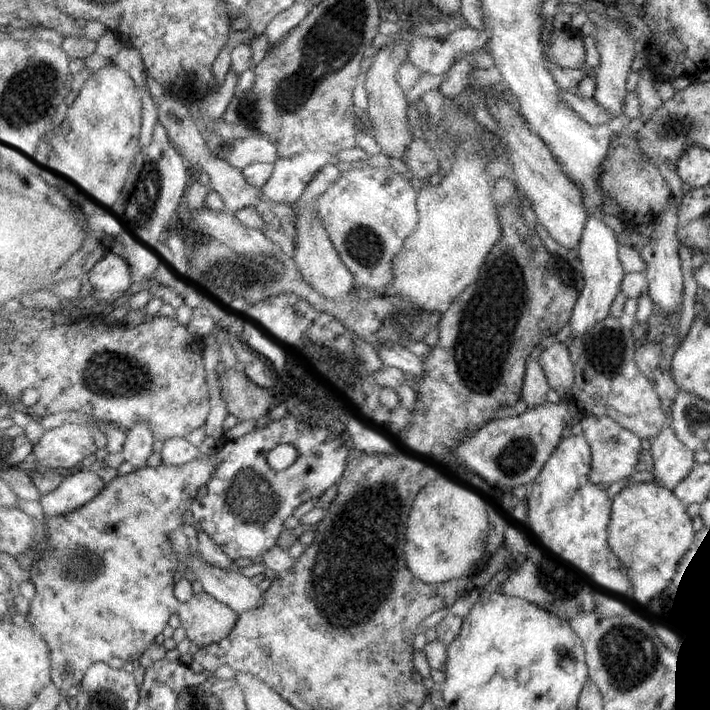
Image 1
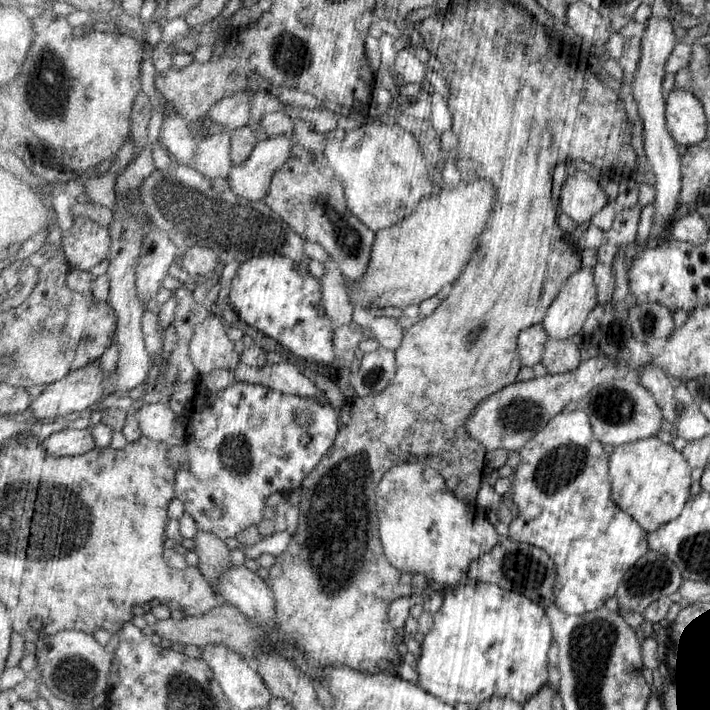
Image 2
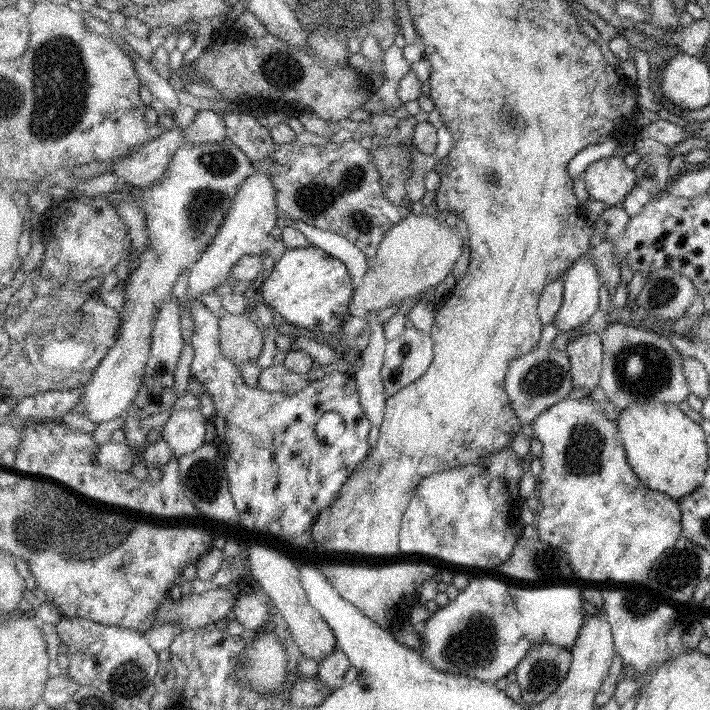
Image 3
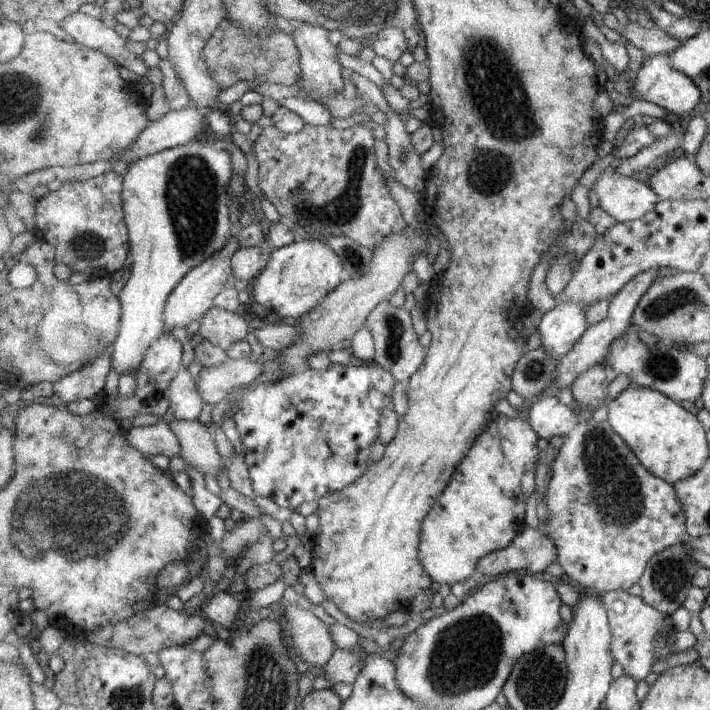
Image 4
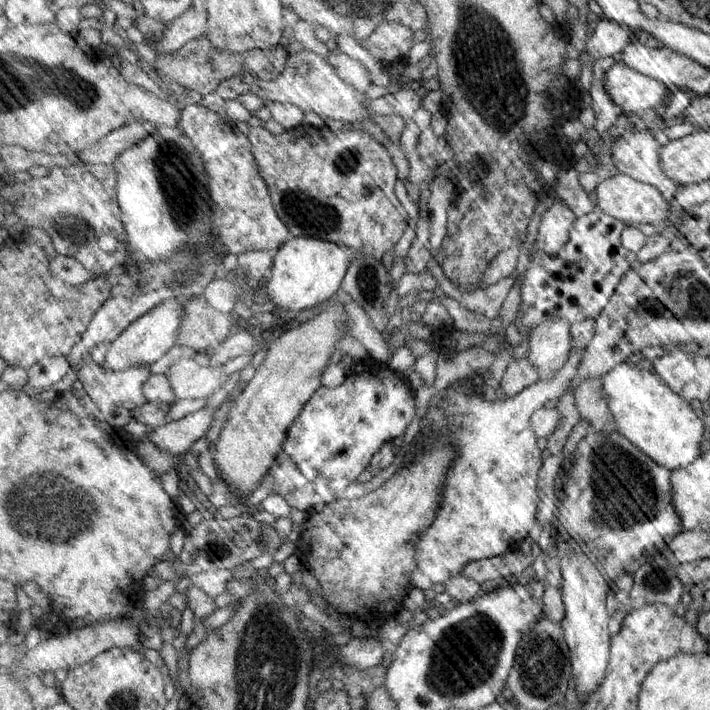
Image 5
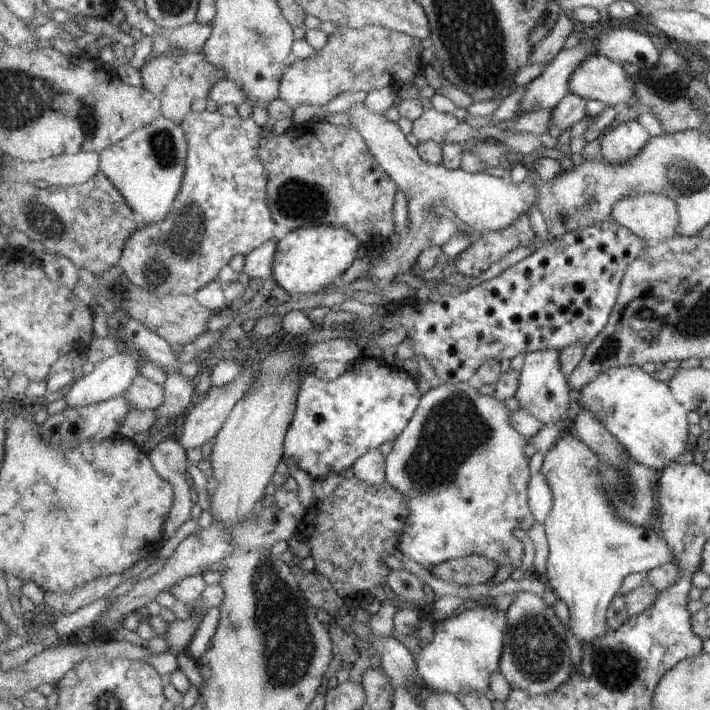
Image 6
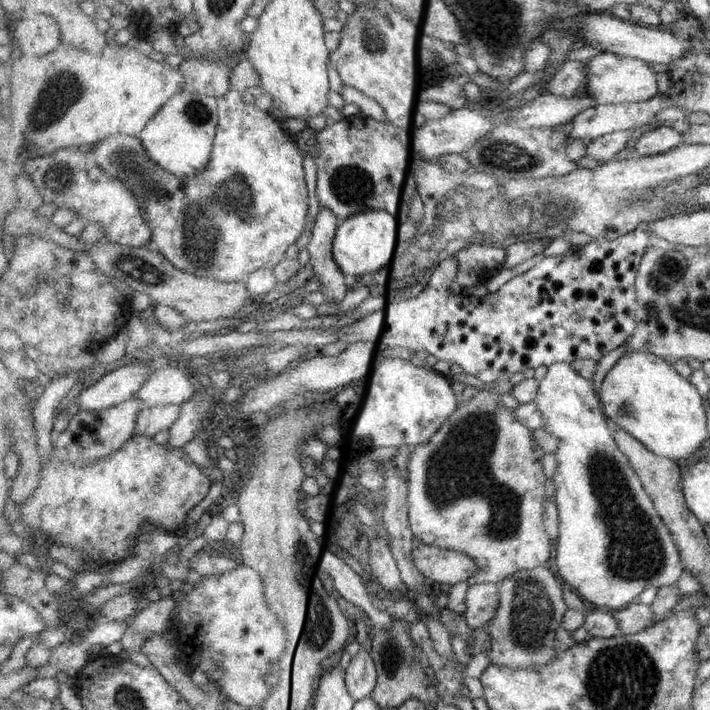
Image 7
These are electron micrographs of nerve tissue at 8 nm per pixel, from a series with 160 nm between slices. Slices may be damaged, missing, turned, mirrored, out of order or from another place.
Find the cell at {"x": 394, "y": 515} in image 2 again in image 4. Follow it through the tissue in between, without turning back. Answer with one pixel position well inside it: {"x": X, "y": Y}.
{"x": 484, "y": 510}

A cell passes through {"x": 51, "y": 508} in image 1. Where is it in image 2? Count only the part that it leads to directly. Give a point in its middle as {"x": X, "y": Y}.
{"x": 71, "y": 442}

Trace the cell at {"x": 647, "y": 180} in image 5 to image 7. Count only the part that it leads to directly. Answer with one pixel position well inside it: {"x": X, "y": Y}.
{"x": 660, "y": 141}

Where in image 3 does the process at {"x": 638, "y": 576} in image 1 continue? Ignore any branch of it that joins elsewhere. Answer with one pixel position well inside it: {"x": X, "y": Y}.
{"x": 671, "y": 455}

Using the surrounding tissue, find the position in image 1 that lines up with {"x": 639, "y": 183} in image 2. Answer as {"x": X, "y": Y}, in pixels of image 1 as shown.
{"x": 639, "y": 217}

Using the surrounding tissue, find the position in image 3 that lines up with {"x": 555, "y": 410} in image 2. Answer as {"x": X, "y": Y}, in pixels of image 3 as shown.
{"x": 577, "y": 386}

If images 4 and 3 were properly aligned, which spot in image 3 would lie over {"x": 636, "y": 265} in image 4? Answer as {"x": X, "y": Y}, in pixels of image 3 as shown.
{"x": 632, "y": 257}

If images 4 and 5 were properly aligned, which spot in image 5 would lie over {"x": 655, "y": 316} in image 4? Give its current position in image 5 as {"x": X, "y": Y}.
{"x": 652, "y": 306}

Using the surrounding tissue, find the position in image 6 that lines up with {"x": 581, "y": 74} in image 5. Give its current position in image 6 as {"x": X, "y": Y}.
{"x": 584, "y": 70}

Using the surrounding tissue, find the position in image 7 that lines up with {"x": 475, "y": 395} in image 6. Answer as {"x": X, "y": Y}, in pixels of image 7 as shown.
{"x": 505, "y": 391}

